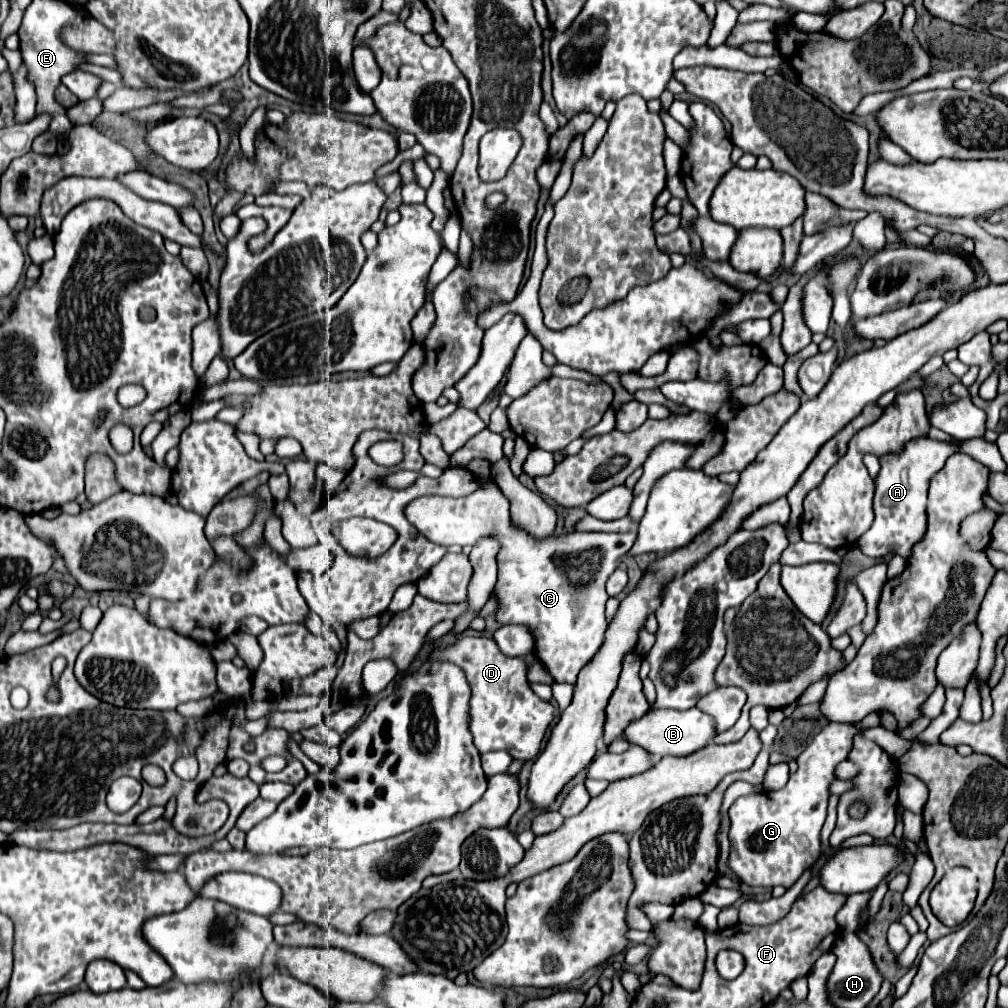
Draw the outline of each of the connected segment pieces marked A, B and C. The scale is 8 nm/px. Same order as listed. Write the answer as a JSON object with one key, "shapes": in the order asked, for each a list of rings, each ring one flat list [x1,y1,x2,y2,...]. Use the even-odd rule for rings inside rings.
{"shapes":[[[928,436,914,438,904,444,904,450,900,454,884,454,880,456,880,472,874,480,874,522,856,540,858,548,870,556,870,558,884,558,888,554,898,554,904,560,912,556,912,546,924,538,926,530,926,494,928,494,928,482,930,478,942,468,946,458,954,452,966,452,984,466,988,466,992,472,1006,472,1006,464,998,452,996,444,986,442,984,438,972,438,962,442,960,446,938,442]],[[698,708,676,712,676,710,648,710,642,718,632,720,624,730,624,740,648,750,652,756,688,756,706,746,706,742,716,734,714,720,702,714]],[[486,480,480,490,464,498,442,498,442,496,424,496,408,504,406,518,432,542,436,544,460,544,474,546,480,538,496,538,500,550,496,554,498,564,498,582,494,586,496,610,494,618,498,624,522,624,534,636,534,654,550,672,556,682,574,684,580,668,598,652,604,642,604,632,608,628,604,604,608,600,606,580,618,568,620,558,632,548,636,534,608,534,608,532,568,532,552,534,548,538,536,540,526,530,514,526,508,514,508,500,500,492,494,480]]]}

